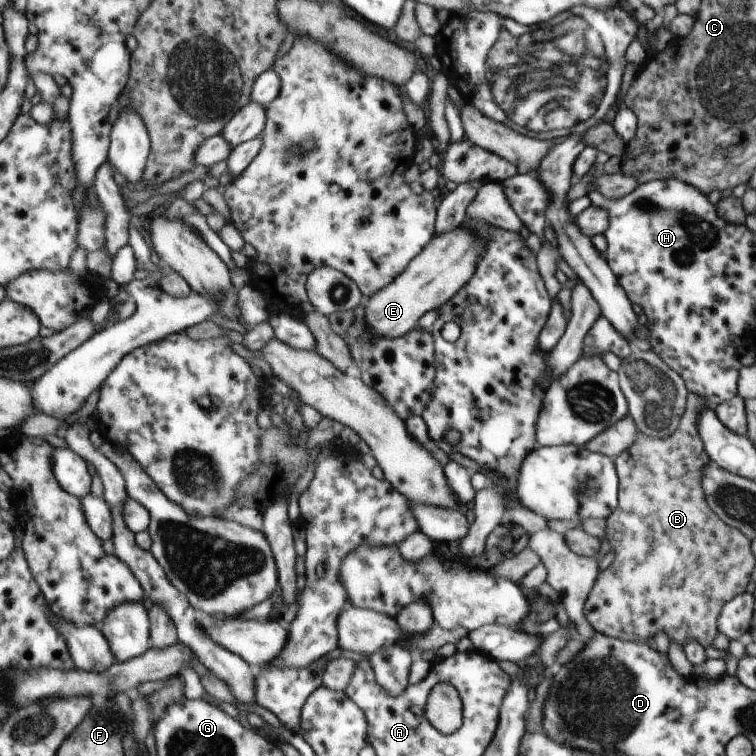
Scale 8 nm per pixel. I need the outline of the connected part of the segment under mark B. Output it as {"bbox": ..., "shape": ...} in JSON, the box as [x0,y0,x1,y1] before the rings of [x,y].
{"bbox":[582,393,755,648],"shape":[[[688,393],[686,396],[686,407],[679,419],[675,432],[662,439],[652,439],[638,432],[633,444],[627,450],[611,459],[616,469],[617,478],[621,478],[621,506],[617,506],[617,510],[612,510],[613,518],[606,518],[606,535],[601,540],[602,545],[605,546],[604,549],[613,548],[615,557],[612,563],[596,576],[592,591],[588,598],[585,599],[582,608],[582,613],[586,621],[592,626],[593,631],[600,632],[609,638],[639,642],[652,640],[653,636],[661,631],[667,635],[669,642],[673,641],[683,646],[685,641],[695,639],[705,648],[706,646],[711,646],[711,641],[719,630],[716,626],[716,621],[719,619],[719,614],[723,611],[723,606],[745,590],[745,586],[749,582],[749,574],[751,574],[751,570],[755,566],[754,554],[751,554],[752,550],[749,550],[749,540],[745,536],[741,536],[739,529],[727,526],[727,524],[715,516],[715,513],[707,506],[700,483],[702,468],[710,461],[710,458],[704,451],[697,428],[697,418],[699,418],[700,410],[705,408],[706,405],[705,400],[699,395]]]}

